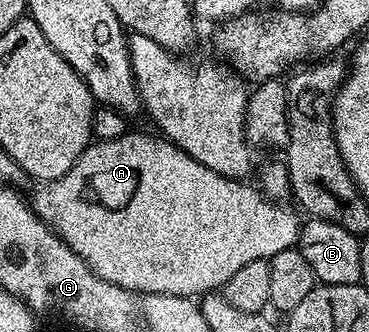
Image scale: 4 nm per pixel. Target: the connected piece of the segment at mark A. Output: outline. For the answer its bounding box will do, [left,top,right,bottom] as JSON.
[29,130,301,298]

